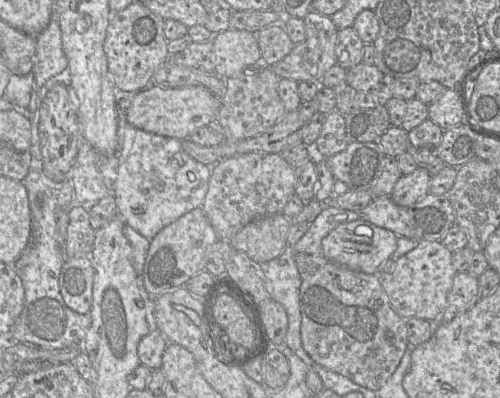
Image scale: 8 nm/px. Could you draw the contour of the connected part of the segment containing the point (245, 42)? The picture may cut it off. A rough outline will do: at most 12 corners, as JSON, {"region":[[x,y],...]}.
{"region":[[230,27],[211,40],[223,79],[262,62],[256,32]]}

